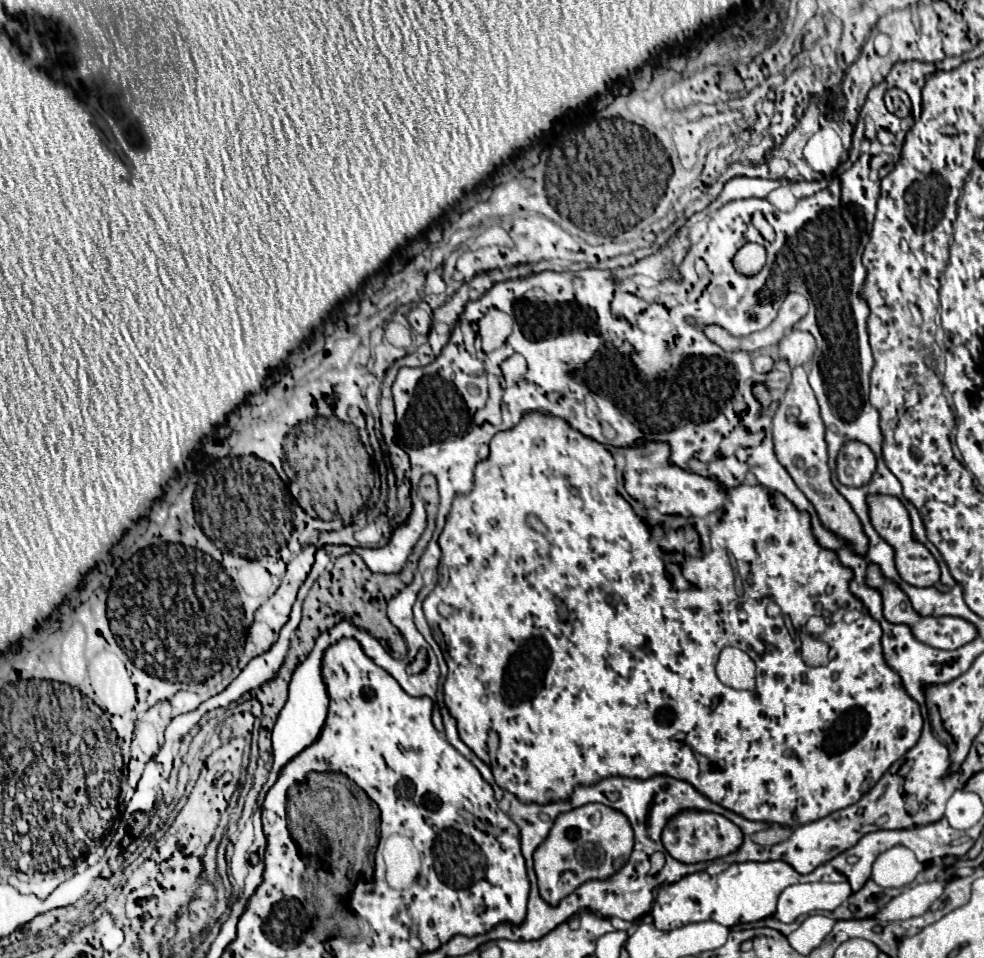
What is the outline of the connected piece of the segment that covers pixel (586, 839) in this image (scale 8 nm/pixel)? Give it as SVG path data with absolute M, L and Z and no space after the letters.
M586 804L572 812L560 814L544 840L534 852L534 870L538 876L539 893L550 906L560 904L570 892L588 880L608 880L630 858L634 834L624 814L604 806Z

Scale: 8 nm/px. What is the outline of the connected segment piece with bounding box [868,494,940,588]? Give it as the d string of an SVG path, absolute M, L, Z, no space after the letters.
M868 494L868 512L870 512L870 520L872 520L872 526L876 528L876 532L894 548L896 568L898 568L904 582L922 588L924 580L938 580L940 578L938 562L930 554L930 550L912 536L912 522L910 522L908 510L904 508L904 504L896 496Z

